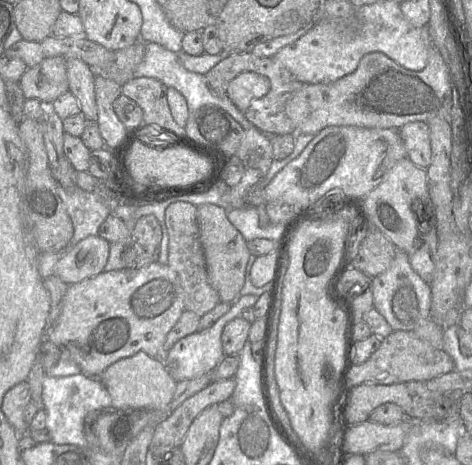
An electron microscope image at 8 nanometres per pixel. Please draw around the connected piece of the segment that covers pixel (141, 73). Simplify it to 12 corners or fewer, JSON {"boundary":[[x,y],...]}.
{"boundary":[[145,43],[134,77],[176,89],[190,113],[204,106],[225,110],[243,129],[254,127],[227,96],[188,71],[177,53]]}

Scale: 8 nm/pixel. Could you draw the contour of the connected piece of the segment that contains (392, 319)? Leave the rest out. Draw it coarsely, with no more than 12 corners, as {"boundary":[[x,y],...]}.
{"boundary":[[396,249],[372,278],[374,308],[394,331],[430,317],[431,286]]}

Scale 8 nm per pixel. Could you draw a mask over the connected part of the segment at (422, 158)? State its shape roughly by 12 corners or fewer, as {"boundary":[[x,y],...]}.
{"boundary":[[428,124],[398,129],[406,157],[427,169],[431,162]]}

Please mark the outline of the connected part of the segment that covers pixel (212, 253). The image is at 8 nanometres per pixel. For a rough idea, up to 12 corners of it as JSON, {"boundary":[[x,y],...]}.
{"boundary":[[224,207],[196,209],[209,282],[240,296],[251,255]]}

